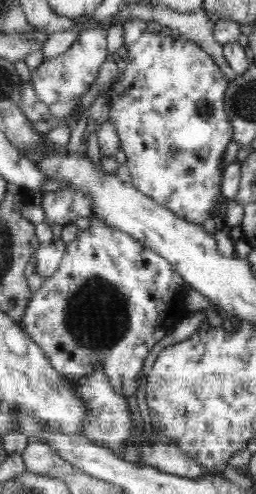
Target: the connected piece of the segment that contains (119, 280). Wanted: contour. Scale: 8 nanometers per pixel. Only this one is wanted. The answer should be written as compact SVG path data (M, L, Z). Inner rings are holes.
M93 217L88 229L84 231L80 230L76 239L66 244L66 248L67 251L65 256L63 256L61 266L57 268L57 272L54 272L51 276L45 277L43 286L32 294L31 300L29 300L27 308L25 308L25 314L23 314L19 325L28 333L29 338L34 340L41 349L43 349L43 353L45 353L47 359L49 359L49 363L51 363L53 369L63 375L64 378L74 382L79 380L79 378L83 378L85 375L103 373L107 375L115 392L128 398L136 392L137 376L141 374L143 360L147 358L149 351L163 336L171 333L183 318L193 314L186 310L184 302L187 291L190 290L191 286L184 281L184 278L180 274L174 271L174 267L162 256L159 256L155 251L151 251L151 249L144 248L144 244L137 243L137 240L130 234L121 232L120 230L113 230L100 218Z

